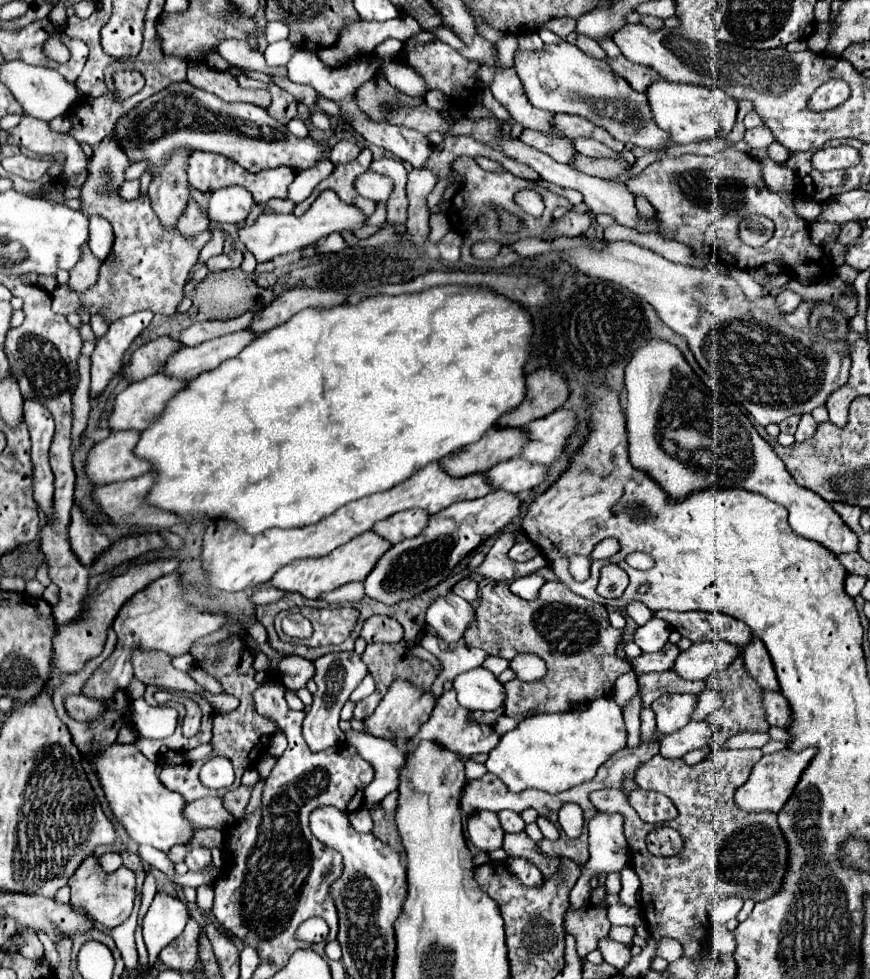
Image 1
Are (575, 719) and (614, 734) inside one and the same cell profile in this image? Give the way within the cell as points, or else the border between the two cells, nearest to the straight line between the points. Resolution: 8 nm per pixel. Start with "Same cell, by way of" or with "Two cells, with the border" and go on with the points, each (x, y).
Same cell, by way of (593, 728)

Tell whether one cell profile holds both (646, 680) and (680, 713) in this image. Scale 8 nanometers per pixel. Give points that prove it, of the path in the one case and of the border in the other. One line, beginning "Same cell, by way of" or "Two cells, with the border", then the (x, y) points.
Two cells, with the border (650, 707), (660, 696), (663, 696), (664, 694), (680, 693), (697, 695)

